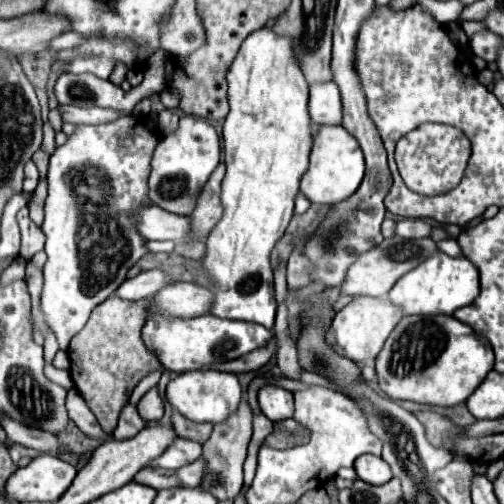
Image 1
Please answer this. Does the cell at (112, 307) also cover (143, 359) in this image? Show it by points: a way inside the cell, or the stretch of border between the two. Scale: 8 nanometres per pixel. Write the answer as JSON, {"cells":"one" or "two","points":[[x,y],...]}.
{"cells":"one","points":[[130,332]]}

